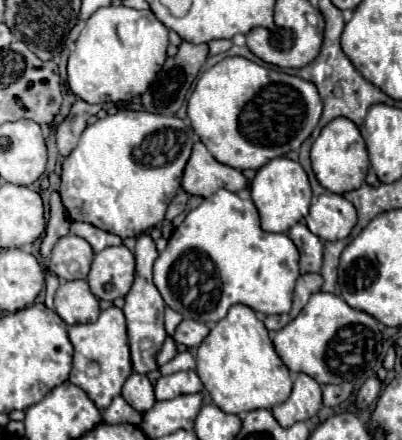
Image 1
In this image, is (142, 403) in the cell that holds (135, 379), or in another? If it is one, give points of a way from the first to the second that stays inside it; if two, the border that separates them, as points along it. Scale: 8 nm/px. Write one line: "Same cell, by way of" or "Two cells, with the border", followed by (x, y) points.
Same cell, by way of (133, 393)

